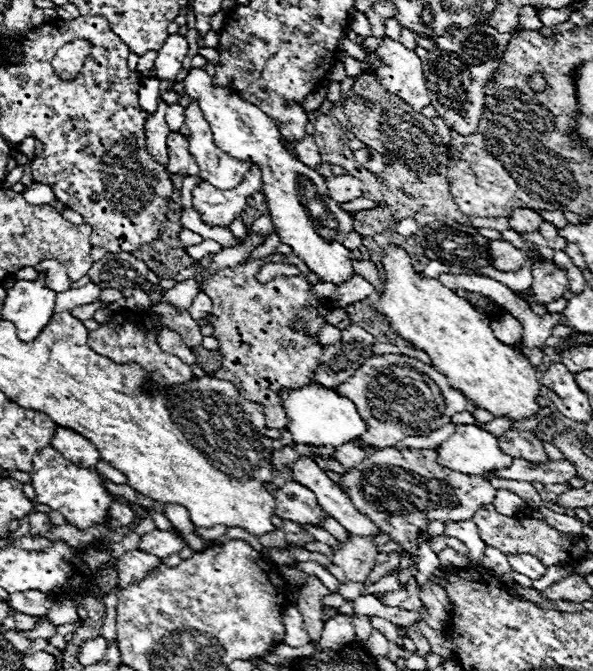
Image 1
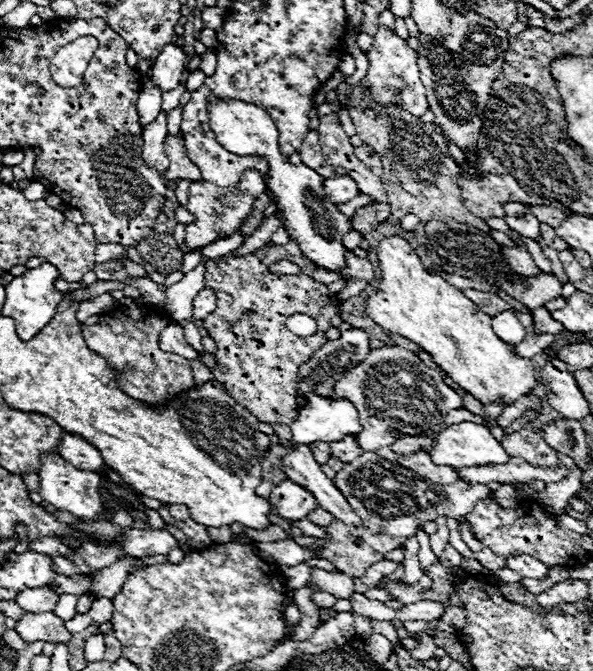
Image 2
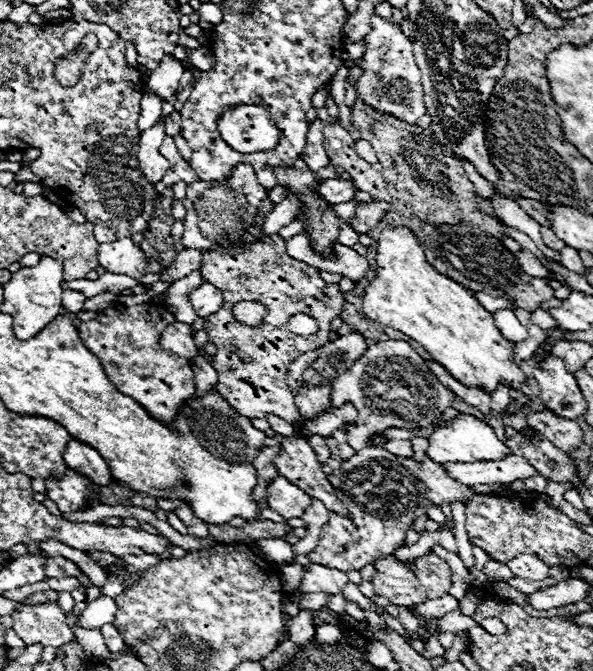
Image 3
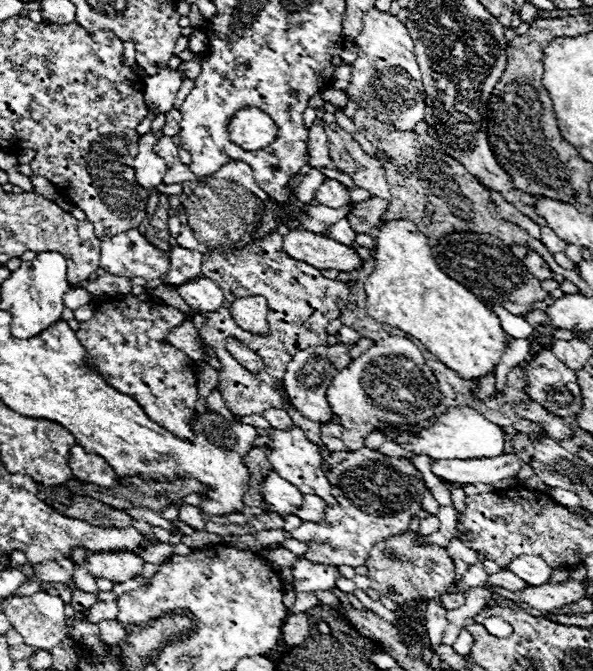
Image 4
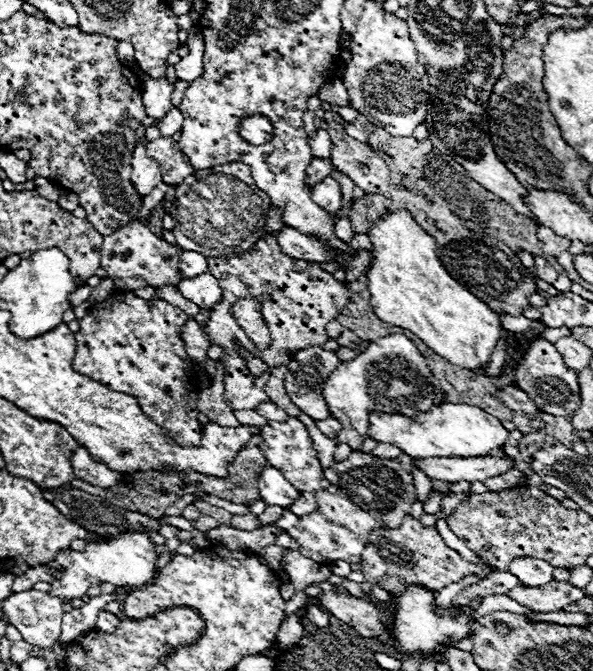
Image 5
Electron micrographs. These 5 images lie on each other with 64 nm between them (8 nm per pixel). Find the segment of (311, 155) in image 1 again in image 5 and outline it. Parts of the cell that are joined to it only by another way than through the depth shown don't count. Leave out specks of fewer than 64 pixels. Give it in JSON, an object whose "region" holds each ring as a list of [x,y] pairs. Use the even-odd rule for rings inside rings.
{"region":[[[316,129],[308,137],[310,150],[314,158],[328,158],[330,156],[330,136],[324,129]]]}

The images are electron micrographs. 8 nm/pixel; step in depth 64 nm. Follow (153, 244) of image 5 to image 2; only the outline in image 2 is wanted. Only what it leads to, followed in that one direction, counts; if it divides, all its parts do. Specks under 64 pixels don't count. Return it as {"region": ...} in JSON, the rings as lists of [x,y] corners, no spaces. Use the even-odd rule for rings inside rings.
{"region":[[[96,244],[96,262],[106,262],[106,260],[116,260],[126,256],[126,248],[122,248],[120,244]]]}

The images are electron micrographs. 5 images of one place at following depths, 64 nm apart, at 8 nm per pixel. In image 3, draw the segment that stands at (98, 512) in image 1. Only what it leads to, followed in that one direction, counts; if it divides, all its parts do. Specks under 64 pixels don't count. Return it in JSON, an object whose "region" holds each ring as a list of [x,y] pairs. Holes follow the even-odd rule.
{"region":[[[66,468],[62,478],[50,476],[46,478],[46,498],[56,502],[58,510],[62,512],[80,512],[92,508],[92,486],[94,482],[78,474],[72,468]]]}

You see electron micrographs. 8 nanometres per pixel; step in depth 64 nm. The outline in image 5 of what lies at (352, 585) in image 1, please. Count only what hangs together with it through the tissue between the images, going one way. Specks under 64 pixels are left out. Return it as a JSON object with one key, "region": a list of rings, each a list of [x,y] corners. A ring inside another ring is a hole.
{"region":[[[288,550],[284,556],[284,570],[290,574],[290,582],[292,586],[302,592],[312,584],[318,582],[328,582],[328,576],[332,574],[330,568],[326,568],[324,564],[316,564],[308,558],[304,558],[300,552],[296,550]]]}

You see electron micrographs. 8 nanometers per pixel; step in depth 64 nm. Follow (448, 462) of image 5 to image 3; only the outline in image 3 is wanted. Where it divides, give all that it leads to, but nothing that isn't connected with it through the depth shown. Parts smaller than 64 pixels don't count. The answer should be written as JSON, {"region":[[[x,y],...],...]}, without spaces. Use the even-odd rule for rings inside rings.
{"region":[[[506,456],[506,460],[498,462],[474,462],[474,464],[444,464],[446,472],[460,480],[462,484],[512,484],[514,480],[526,480],[538,476],[536,468],[532,468],[520,456]]]}

